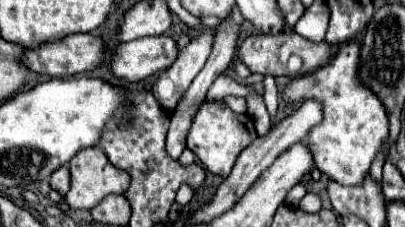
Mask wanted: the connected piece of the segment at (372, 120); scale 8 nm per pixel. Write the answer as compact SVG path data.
M349 41L337 51L329 65L291 81L285 89L285 101L289 103L301 103L305 99L317 99L323 103L325 117L309 131L305 139L313 149L317 169L341 185L363 185L375 157L381 151L389 153L387 113L383 103L357 79L357 65L359 43Z

